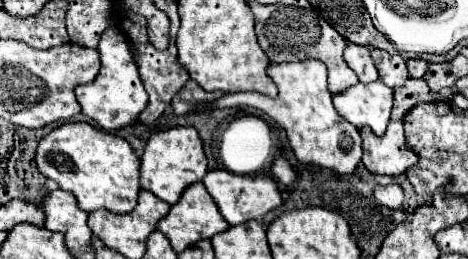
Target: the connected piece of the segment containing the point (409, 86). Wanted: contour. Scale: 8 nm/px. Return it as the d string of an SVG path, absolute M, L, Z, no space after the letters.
M409 77L399 89L395 89L395 103L393 103L393 113L391 119L399 121L405 117L405 113L423 101L441 101L441 91L435 93L427 87L425 79L413 79Z

